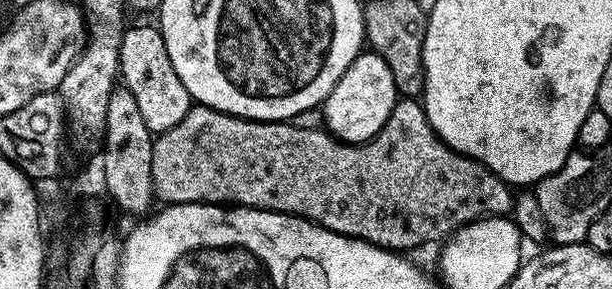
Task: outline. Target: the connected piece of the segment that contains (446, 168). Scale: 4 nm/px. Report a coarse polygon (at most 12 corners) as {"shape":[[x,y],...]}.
{"shape":[[418,99],[366,143],[191,106],[155,196],[259,207],[399,253],[511,188]]}

